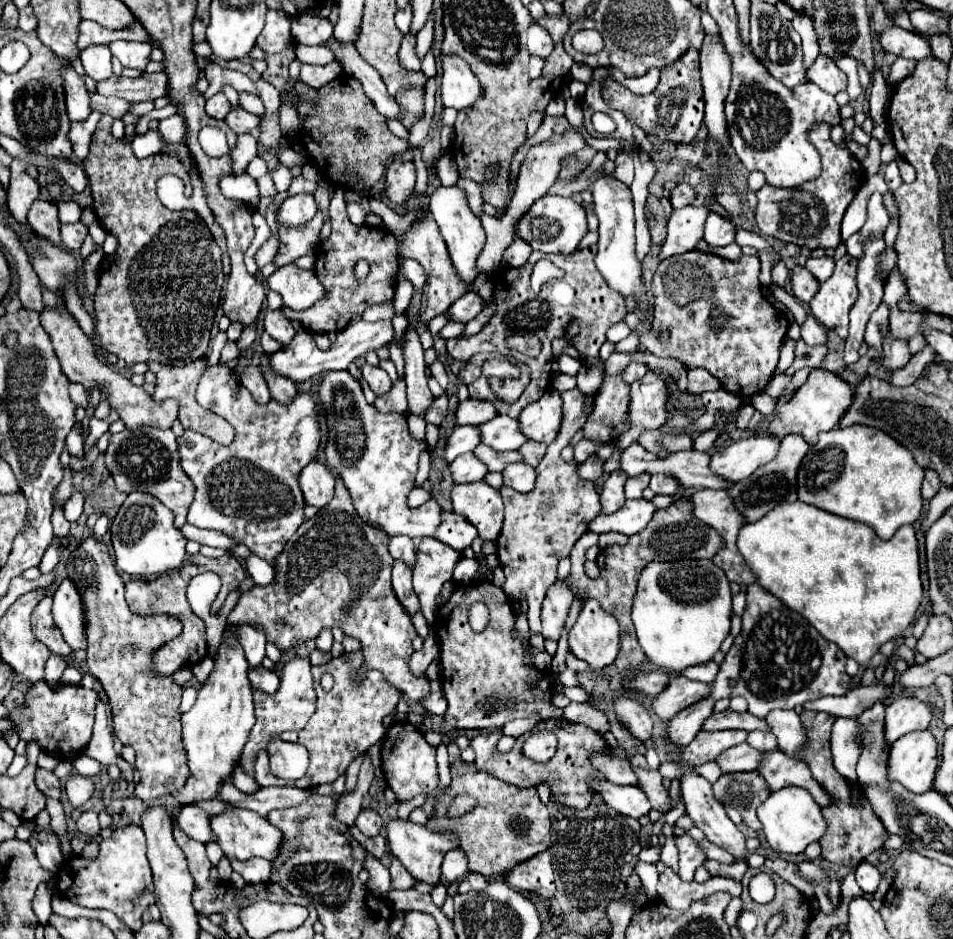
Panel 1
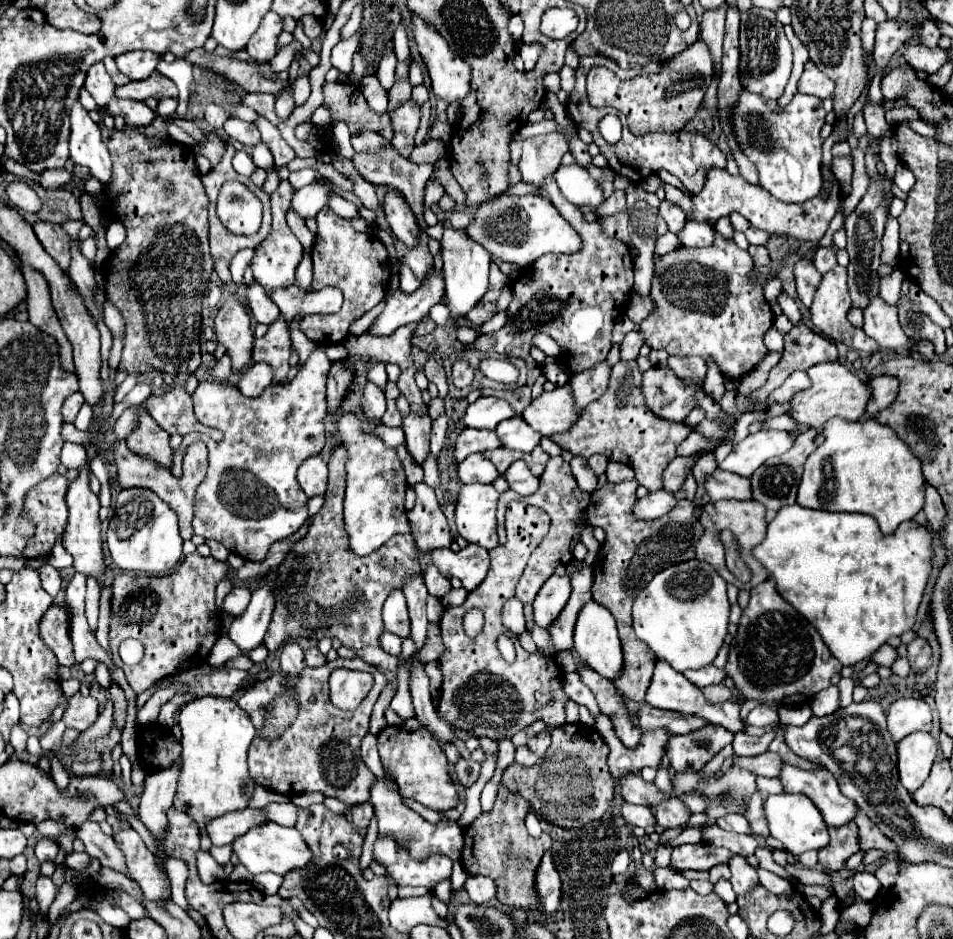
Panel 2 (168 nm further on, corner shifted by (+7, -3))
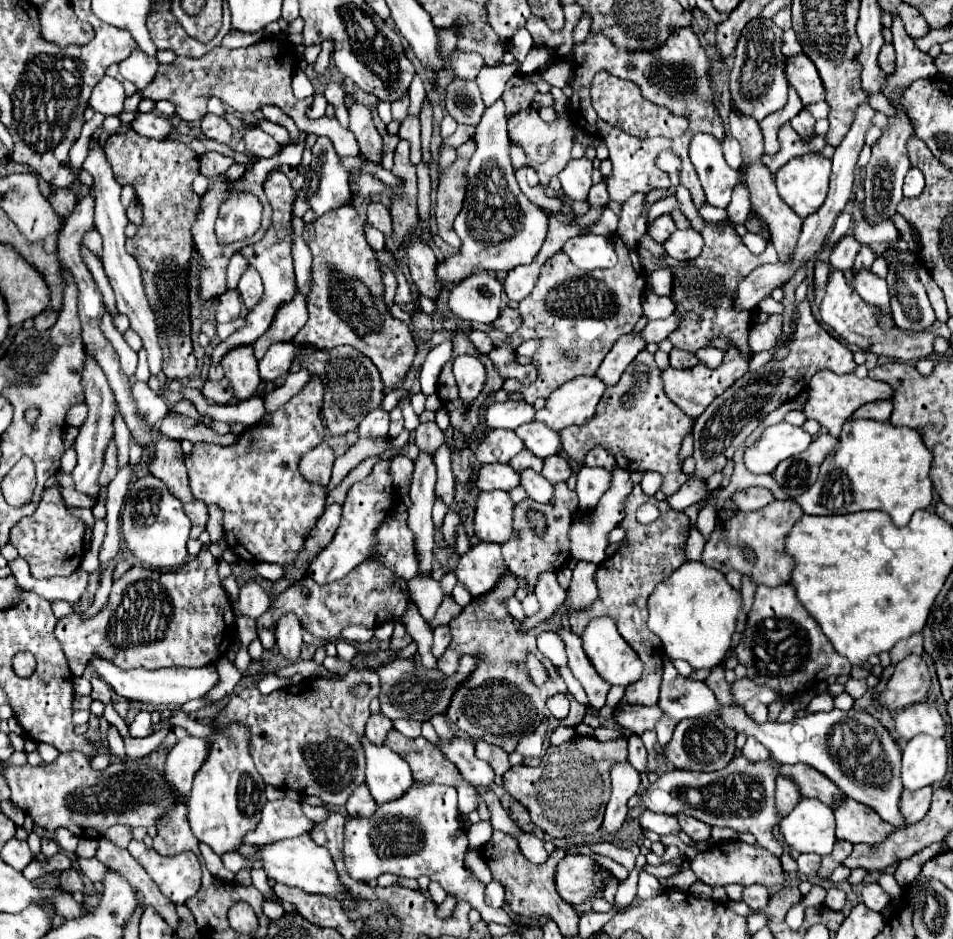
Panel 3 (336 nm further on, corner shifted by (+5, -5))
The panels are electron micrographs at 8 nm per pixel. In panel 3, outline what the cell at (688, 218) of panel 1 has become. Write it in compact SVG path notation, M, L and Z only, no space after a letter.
M698 133L690 143L690 159L702 181L708 203L712 207L726 207L738 181L738 171L724 161L722 143L708 133Z

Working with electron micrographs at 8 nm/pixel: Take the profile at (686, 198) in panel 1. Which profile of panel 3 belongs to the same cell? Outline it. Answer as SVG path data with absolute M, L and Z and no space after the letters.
M660 215L660 217L656 217L656 219L650 223L650 227L648 227L648 235L650 235L654 241L658 241L658 243L664 243L666 237L670 237L670 233L674 233L674 231L676 231L676 225L674 225L674 221L672 221L670 215Z

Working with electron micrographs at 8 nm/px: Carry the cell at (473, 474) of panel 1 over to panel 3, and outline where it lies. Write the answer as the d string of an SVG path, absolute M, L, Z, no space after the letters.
M482 465L476 481L480 491L510 491L520 485L520 473L510 469L510 465Z

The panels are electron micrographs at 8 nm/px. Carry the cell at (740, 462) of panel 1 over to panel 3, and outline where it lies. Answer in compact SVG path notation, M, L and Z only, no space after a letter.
M786 421L770 425L762 431L762 437L744 453L746 469L752 473L772 473L780 461L802 453L812 443L812 435L802 427L794 427Z

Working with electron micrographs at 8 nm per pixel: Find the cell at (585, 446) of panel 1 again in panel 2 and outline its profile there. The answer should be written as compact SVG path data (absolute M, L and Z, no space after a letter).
M576 455L576 457L572 457L570 467L572 467L572 473L574 473L574 477L576 477L580 489L592 493L592 491L596 489L596 481L598 481L598 479L596 479L596 475L592 473L592 469L588 467L586 459L580 457L580 455Z

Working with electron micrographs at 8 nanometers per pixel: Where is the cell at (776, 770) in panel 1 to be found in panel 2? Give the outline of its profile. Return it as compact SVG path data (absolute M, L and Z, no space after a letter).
M782 765L778 775L786 793L802 793L818 807L828 825L840 827L850 823L856 815L856 803L840 793L838 781L832 773L824 771L802 771L792 765Z

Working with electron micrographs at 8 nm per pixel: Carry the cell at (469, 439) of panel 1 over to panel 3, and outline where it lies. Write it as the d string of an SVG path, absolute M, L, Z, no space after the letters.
M494 429L490 431L476 451L478 463L508 463L514 455L524 449L524 443L514 431L508 429Z

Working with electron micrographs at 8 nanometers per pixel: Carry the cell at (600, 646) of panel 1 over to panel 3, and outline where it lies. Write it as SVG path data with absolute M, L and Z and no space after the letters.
M598 617L588 623L582 635L582 643L586 649L588 659L592 661L594 669L602 679L606 679L610 685L632 685L642 675L642 661L638 653L622 639L622 635L616 631L616 625L608 617Z

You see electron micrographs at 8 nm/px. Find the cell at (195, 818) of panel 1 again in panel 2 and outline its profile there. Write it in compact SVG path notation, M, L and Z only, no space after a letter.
M242 809L242 811L230 811L226 815L220 815L216 819L210 819L206 823L206 835L210 837L212 845L230 845L236 835L242 835L242 831L248 831L248 827L254 827L254 823L264 823L264 815L260 809Z

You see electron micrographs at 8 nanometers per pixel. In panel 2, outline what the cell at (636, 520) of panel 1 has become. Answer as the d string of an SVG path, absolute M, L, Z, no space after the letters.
M654 491L642 499L636 499L636 503L632 505L632 515L636 519L650 521L650 519L658 519L658 517L666 515L674 505L676 505L676 499L672 493Z

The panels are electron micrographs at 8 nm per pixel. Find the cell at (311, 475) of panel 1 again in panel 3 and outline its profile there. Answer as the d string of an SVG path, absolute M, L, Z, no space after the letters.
M322 441L300 459L298 467L302 477L306 477L308 481L328 485L332 475L332 465L334 465L334 451L326 441Z

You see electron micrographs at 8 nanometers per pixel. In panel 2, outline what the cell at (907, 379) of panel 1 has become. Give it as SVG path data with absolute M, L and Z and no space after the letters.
M878 375L868 385L872 389L872 395L866 405L866 417L872 417L874 413L882 411L884 407L888 407L896 399L900 381L894 375Z

